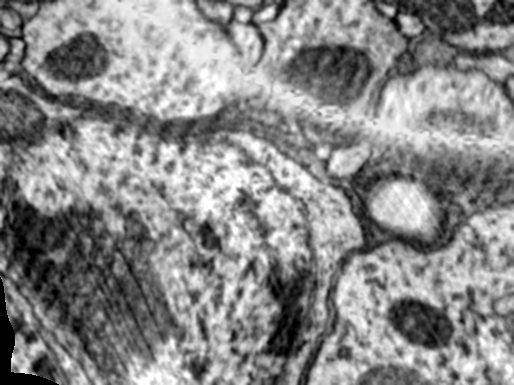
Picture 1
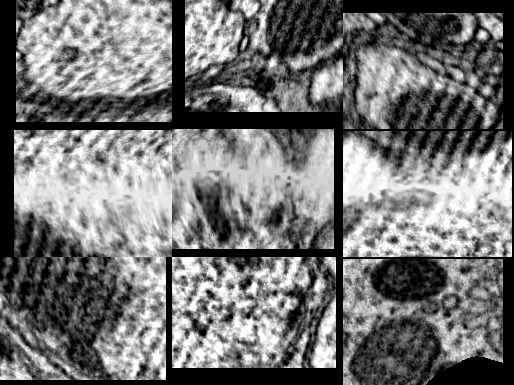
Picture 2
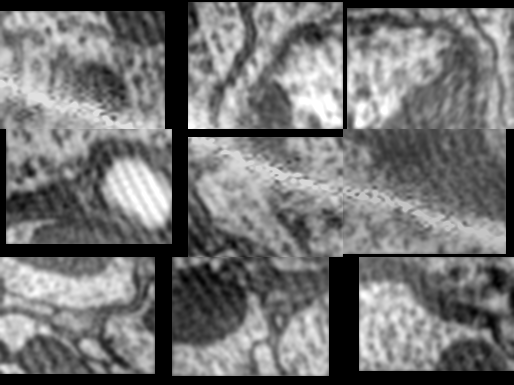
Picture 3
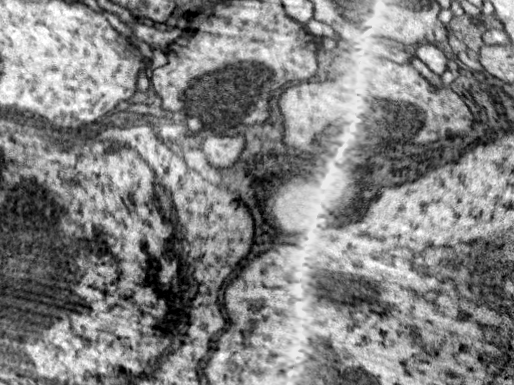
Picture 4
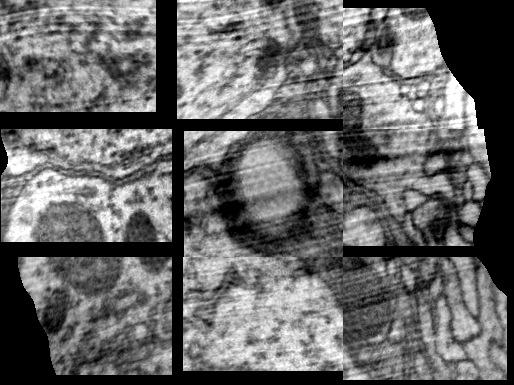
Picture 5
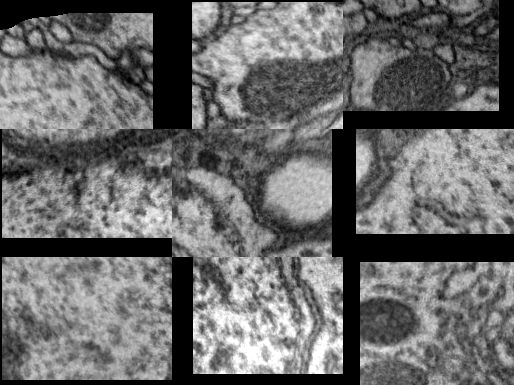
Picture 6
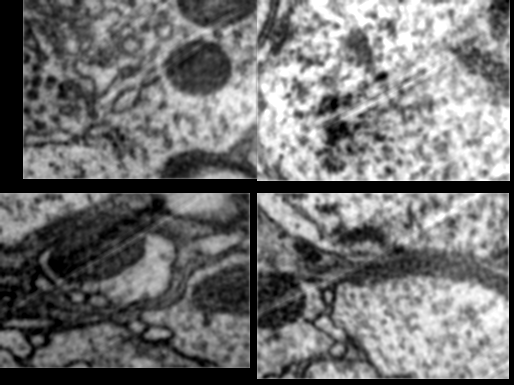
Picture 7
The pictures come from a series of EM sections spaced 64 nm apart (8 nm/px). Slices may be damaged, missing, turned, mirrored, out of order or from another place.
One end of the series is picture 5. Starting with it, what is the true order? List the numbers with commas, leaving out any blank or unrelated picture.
5, 6, 7, 2, 1, 3, 4

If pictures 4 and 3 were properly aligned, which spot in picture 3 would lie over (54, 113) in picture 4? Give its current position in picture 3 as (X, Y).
(406, 299)

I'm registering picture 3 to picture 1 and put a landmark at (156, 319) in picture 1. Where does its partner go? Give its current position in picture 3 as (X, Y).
(384, 133)

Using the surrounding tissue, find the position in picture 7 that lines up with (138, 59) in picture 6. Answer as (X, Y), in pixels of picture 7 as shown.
(341, 358)

